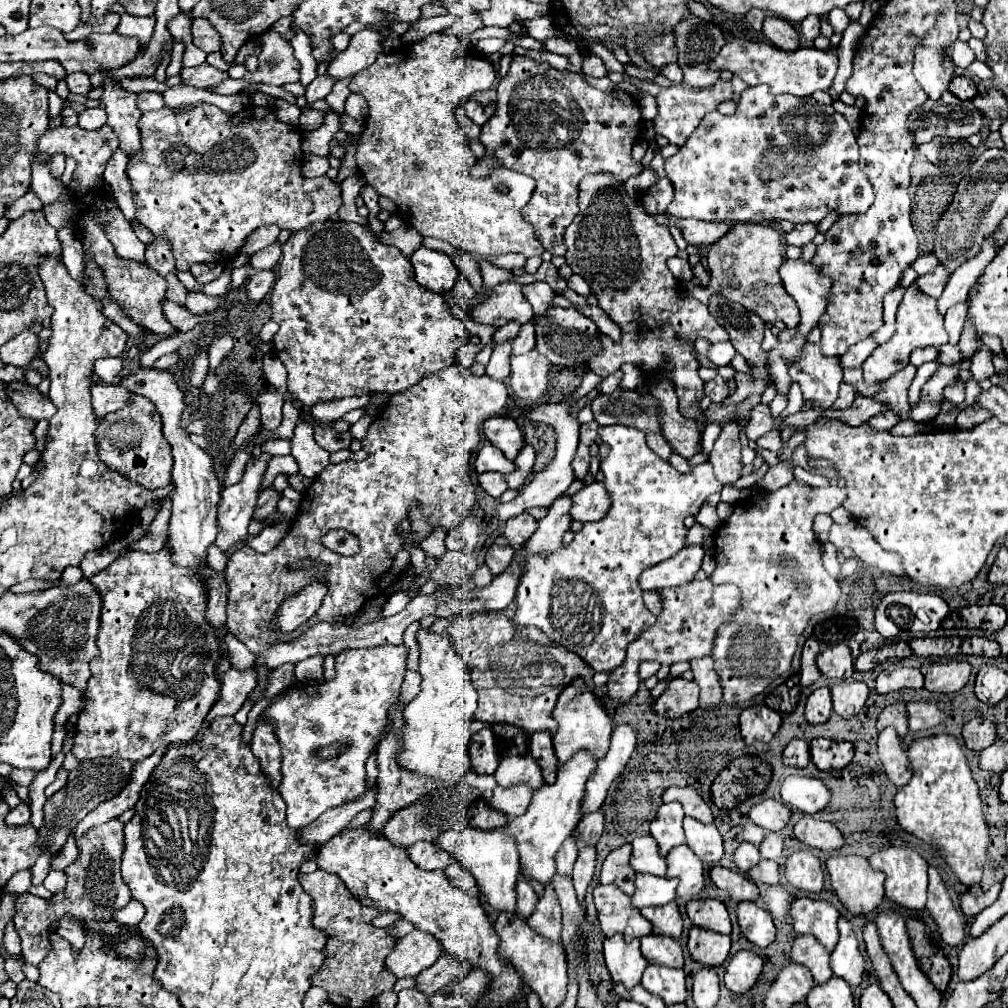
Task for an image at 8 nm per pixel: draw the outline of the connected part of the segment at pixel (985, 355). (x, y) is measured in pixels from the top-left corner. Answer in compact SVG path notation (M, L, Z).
M981 344L981 348L969 358L971 362L971 374L975 380L985 380L989 376L995 374L995 366L993 366L993 352Z

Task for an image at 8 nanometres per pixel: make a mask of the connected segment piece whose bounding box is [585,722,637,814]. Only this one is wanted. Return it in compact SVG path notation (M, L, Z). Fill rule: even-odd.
M625 722L617 724L611 734L609 752L605 754L605 758L599 760L599 766L585 790L585 814L587 814L587 810L601 808L611 782L621 774L621 770L625 768L627 760L631 758L635 746L637 746L635 726L625 724Z

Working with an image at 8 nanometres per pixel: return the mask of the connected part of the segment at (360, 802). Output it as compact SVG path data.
M377 786L375 788L367 788L367 794L361 794L357 800L347 802L345 806L327 810L325 814L321 814L321 818L317 818L317 822L309 824L303 830L301 840L305 842L313 842L315 846L327 842L329 838L333 838L335 834L339 834L345 826L349 826L349 822L363 810L373 808L377 800Z

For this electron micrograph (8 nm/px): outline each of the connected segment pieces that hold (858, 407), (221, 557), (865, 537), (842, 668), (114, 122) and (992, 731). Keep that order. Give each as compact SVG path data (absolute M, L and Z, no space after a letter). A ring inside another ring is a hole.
M857 396L855 402L847 410L837 410L837 412L825 410L825 414L831 418L837 418L849 426L859 426L859 424L865 424L871 416L881 414L885 410L889 410L889 404L879 402L875 398L867 398L867 396Z
M211 544L208 548L207 562L214 570L223 570L227 563L227 557L225 554L214 544Z
M857 522L833 524L831 532L829 532L829 542L837 548L849 546L865 564L875 566L881 572L889 572L889 574L895 574L895 576L905 576L905 572L901 570L899 558L893 552L883 550L879 546L879 542L869 534L869 530L865 530Z
M847 644L827 646L817 656L817 666L827 678L843 678L847 680L853 674L853 656Z
M107 80L103 84L105 96L101 98L105 102L107 110L107 124L115 130L119 136L119 148L133 158L141 152L141 130L139 130L139 118L141 110L137 108L137 92L135 98L131 92L123 90L115 80ZM121 90L121 92L119 92Z
M977 716L963 726L965 746L975 752L981 752L983 748L991 746L995 738L997 738L997 726L985 716Z

